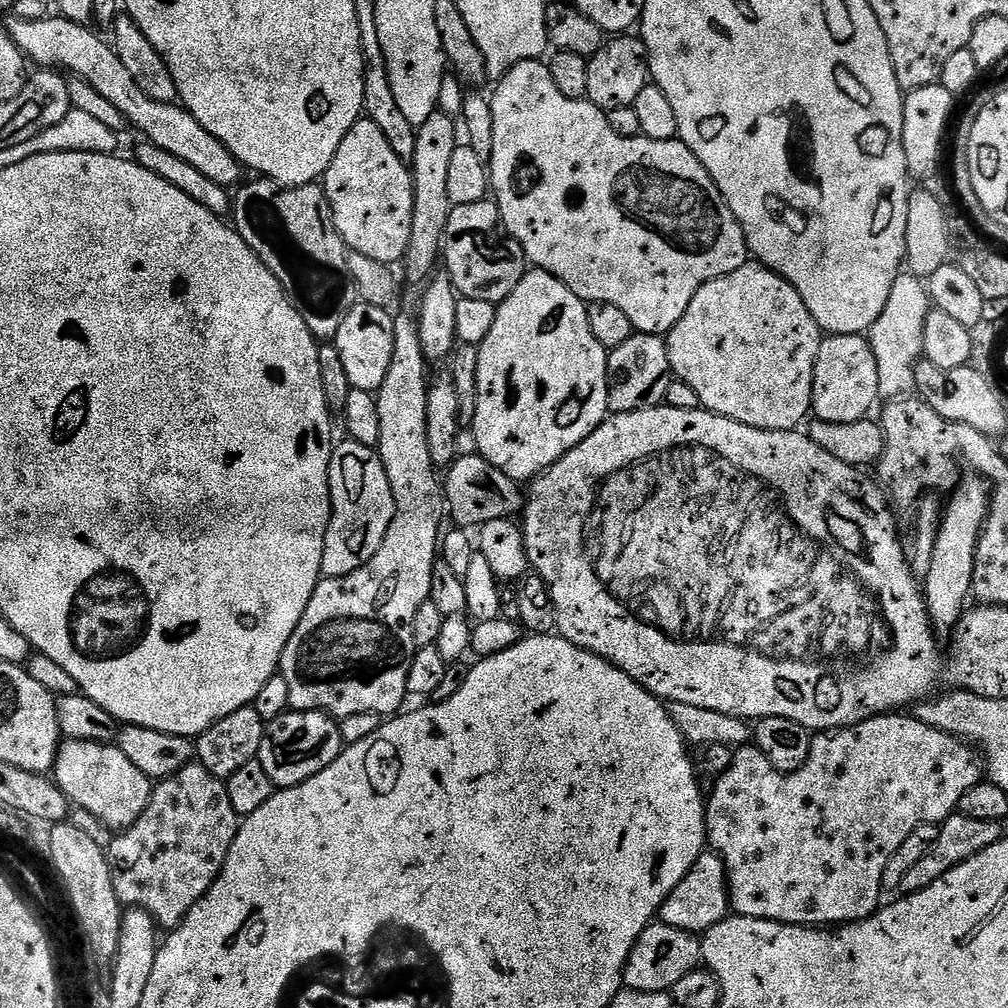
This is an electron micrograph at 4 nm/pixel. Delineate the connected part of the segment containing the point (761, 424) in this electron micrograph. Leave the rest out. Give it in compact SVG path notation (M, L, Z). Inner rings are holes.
M749 262L738 266L738 270L726 274L722 278L714 278L714 282L706 282L706 286L702 286L702 290L698 290L698 294L694 294L694 302L690 302L690 306L686 306L686 314L682 314L682 318L678 318L676 325L668 331L666 343L673 377L686 382L686 386L691 386L695 390L700 399L701 408L730 418L734 422L742 422L746 426L754 426L771 432L790 432L799 429L809 419L812 412L814 362L818 358L821 339L822 333L818 322L814 322L810 310L806 310L806 302L802 302L802 294L798 294L798 290L794 290L794 286L788 280L771 272L765 264Z

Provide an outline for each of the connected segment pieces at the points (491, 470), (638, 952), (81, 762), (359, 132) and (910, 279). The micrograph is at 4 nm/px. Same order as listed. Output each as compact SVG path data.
M479 454L457 457L447 469L442 487L449 515L462 528L479 528L488 521L513 519L523 511L524 492L521 485L507 478Z
M659 922L649 924L638 938L634 950L630 950L630 958L624 971L624 988L634 992L671 993L685 974L701 967L700 941L699 935L686 930L678 930Z
M64 740L56 752L54 769L56 785L75 807L88 810L111 830L134 826L152 797L153 781L149 780L115 743L99 744L81 740Z
M362 118L342 138L334 162L324 171L322 187L330 202L334 226L347 248L389 266L403 261L410 246L414 214L412 174L372 120Z
M901 271L900 277L886 298L886 307L878 314L878 322L870 329L870 343L874 350L874 362L878 362L880 394L884 398L904 398L916 392L916 363L924 355L924 331L926 318L933 311L928 296L928 285L921 277Z

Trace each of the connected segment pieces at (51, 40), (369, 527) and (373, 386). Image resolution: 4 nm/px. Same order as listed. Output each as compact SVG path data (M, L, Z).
M52 14L47 19L38 21L24 21L15 18L9 19L9 21L6 24L9 34L31 63L33 60L36 66L43 66L48 70L69 68L73 77L90 82L90 86L94 86L94 90L98 90L98 94L102 94L102 98L114 102L114 106L118 106L118 110L122 110L122 114L128 119L129 125L133 129L136 127L144 135L143 139L147 143L162 146L162 150L174 154L174 158L182 158L182 162L190 162L190 166L194 166L194 170L206 174L206 178L218 182L223 188L231 189L241 183L242 165L234 158L234 154L230 154L230 150L226 150L226 146L222 146L222 142L218 142L218 138L214 138L214 134L210 134L210 130L206 130L206 126L202 126L202 122L198 122L198 118L194 118L194 114L190 114L187 108L176 102L170 104L158 102L146 95L136 85L134 78L130 78L130 70L126 70L126 66L122 66L122 58L118 58L115 47L109 41L107 44L102 37L95 36L90 30L91 27L64 19L60 14Z
M351 438L345 441L345 444L337 443L333 447L328 475L332 517L328 523L320 567L325 577L354 574L354 570L370 562L378 546L382 546L386 530L390 530L396 509L394 494L390 490L390 478L386 478L379 451L375 447L360 445Z
M358 302L346 314L346 322L338 330L334 341L338 354L341 355L343 369L353 389L379 392L382 382L386 382L386 374L390 371L390 358L394 358L394 326L393 313L386 308Z

